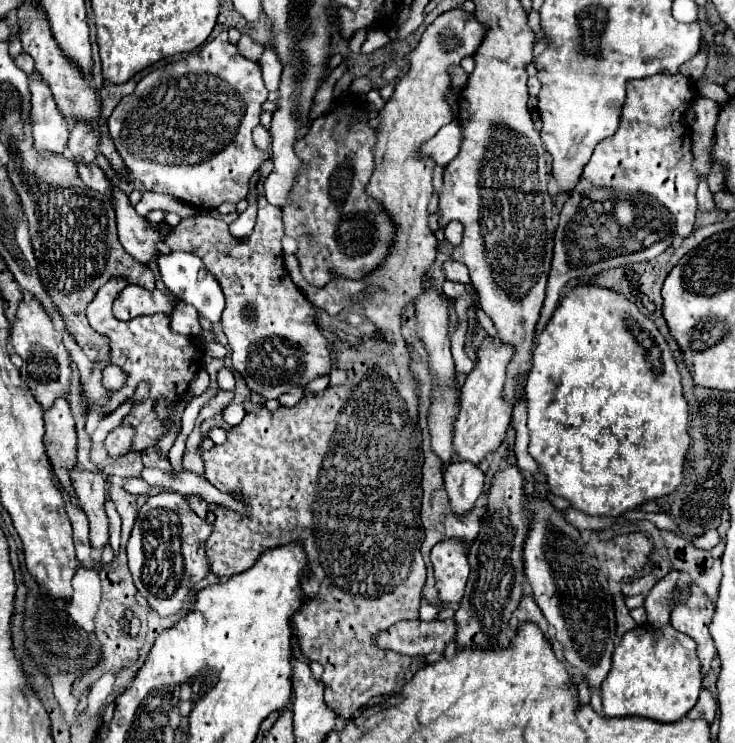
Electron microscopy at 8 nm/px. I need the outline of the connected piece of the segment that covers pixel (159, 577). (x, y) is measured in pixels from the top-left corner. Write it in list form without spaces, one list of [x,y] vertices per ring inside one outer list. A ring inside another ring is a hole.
[[[162,491],[148,497],[148,501],[142,505],[126,545],[128,567],[136,589],[160,617],[180,613],[190,589],[210,573],[206,541],[212,529],[214,527],[208,519],[200,519],[190,509],[188,497],[182,493]]]

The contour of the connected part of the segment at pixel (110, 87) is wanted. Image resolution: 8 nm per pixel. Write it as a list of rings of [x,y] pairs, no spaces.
[[[128,79],[126,83],[122,85],[114,85],[114,83],[106,83],[102,89],[100,89],[100,97],[102,97],[102,121],[108,119],[108,115],[112,113],[112,109],[118,105],[120,97],[124,95],[130,95],[136,87],[136,79]]]

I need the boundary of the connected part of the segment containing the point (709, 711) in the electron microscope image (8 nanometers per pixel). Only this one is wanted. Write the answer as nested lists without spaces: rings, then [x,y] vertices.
[[[702,689],[698,703],[692,707],[692,711],[686,717],[690,717],[690,719],[706,719],[706,721],[712,723],[716,711],[718,711],[718,701],[712,697],[712,693],[708,689]]]

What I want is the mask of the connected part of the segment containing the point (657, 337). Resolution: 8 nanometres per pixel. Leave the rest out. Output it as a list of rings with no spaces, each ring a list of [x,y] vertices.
[[[584,285],[584,287],[572,289],[562,299],[560,307],[554,311],[552,319],[548,321],[548,327],[538,337],[538,345],[532,357],[532,369],[528,373],[528,383],[526,383],[526,399],[528,399],[530,455],[536,459],[536,463],[540,465],[540,471],[546,475],[550,491],[570,501],[574,509],[586,515],[596,515],[596,517],[620,517],[626,511],[632,511],[644,505],[646,501],[670,495],[682,485],[686,453],[690,447],[690,435],[688,435],[688,403],[682,393],[680,373],[672,357],[672,351],[666,339],[656,329],[656,325],[644,313],[640,313],[640,309],[632,301],[628,301],[624,295],[614,293],[610,289]]]

